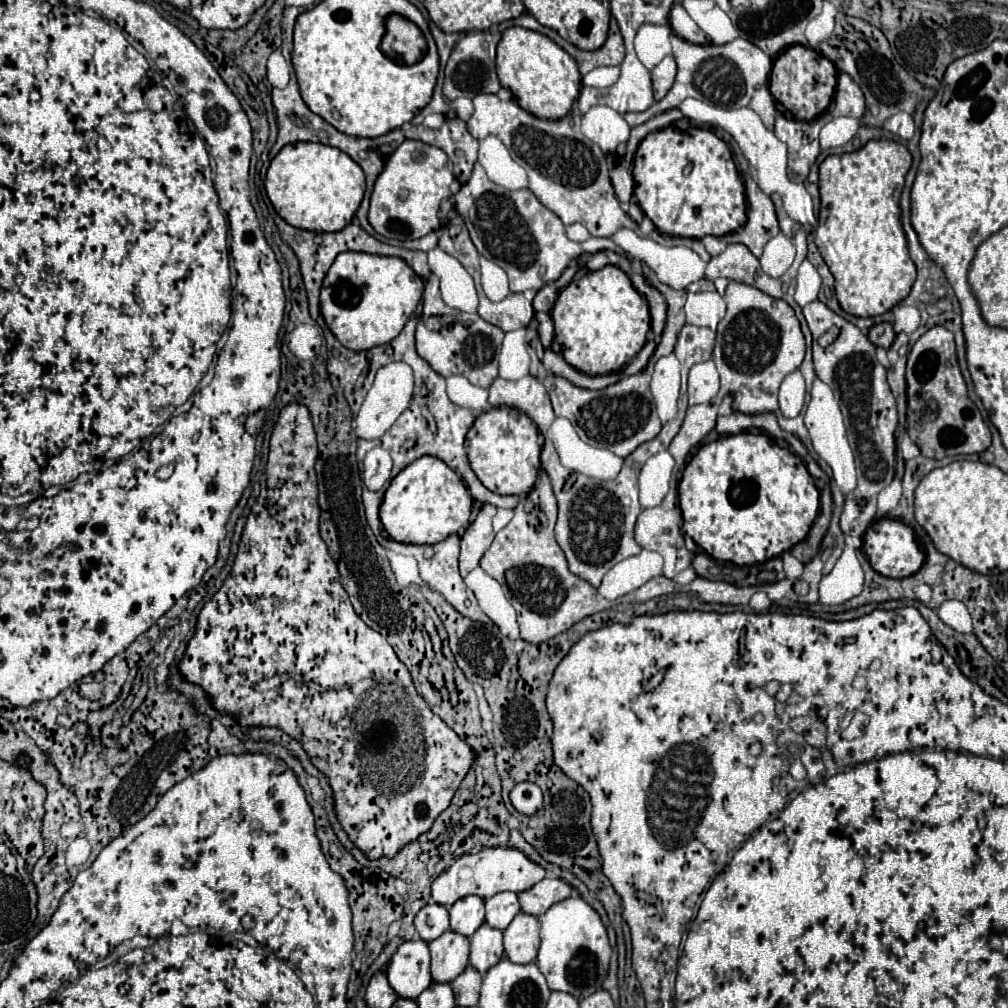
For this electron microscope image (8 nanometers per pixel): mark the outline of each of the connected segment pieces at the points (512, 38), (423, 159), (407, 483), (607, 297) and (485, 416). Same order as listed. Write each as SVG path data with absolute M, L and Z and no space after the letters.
M509 27L503 31L497 45L497 75L501 85L513 93L515 101L541 119L565 117L581 89L581 73L575 59L547 35L525 27Z
M407 139L407 141L403 141L389 157L387 157L387 163L385 163L385 169L379 173L379 177L377 177L377 181L375 181L375 187L373 187L373 193L371 193L371 209L369 209L369 223L371 223L371 227L379 233L379 235L383 235L383 237L391 237L391 239L419 239L419 237L423 237L423 235L427 235L427 233L431 233L431 231L435 231L435 229L439 229L442 225L442 220L439 217L439 209L440 207L452 207L452 204L449 204L450 206L443 206L443 201L451 197L451 191L450 191L450 185L455 181L455 175L453 175L453 165L451 165L451 161L449 161L449 157L447 157L447 153L443 151L443 149L439 149L439 147L433 147L433 145L427 145L427 143L423 143L423 141L415 141L415 139Z
M425 455L409 463L397 477L391 479L379 507L379 519L389 537L399 543L433 545L469 525L471 505L471 495L461 477L441 459Z
M615 265L587 271L581 279L571 281L559 293L551 319L561 355L569 365L587 375L615 373L625 367L641 351L651 329L647 301L635 291L627 273Z
M493 407L489 411L483 411L465 437L471 469L487 489L499 495L529 493L537 481L537 471L541 465L541 447L537 443L537 435L537 425L519 409Z

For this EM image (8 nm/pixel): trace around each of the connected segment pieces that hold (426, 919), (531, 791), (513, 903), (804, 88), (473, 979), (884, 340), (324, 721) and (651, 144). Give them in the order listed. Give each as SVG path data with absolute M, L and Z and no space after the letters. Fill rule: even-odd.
M429 901L417 915L415 915L415 929L427 943L441 937L449 929L449 911L445 905Z
M523 781L511 789L511 803L523 815L535 815L543 807L543 793L535 783Z
M503 891L503 893L497 893L489 899L485 899L485 909L487 909L487 915L485 915L487 925L497 927L501 931L505 931L505 927L521 911L517 893L513 893L513 891Z
M791 45L787 47L773 63L773 71L769 77L769 91L771 95L783 103L797 119L811 121L817 115L821 115L835 91L837 85L837 69L835 65L821 55L819 51L813 51L803 45Z
M467 967L457 979L453 979L453 991L457 1005L473 1007L479 1001L479 989L481 989L481 973L475 967Z
M881 321L881 323L875 323L871 329L869 329L869 341L877 347L885 347L889 349L889 345L893 343L895 339L895 331L893 331L893 325L887 323L887 321Z
M289 403L281 409L271 435L265 497L253 505L247 517L239 553L229 577L199 613L195 635L187 645L179 671L187 681L201 685L209 693L215 709L237 715L237 723L245 727L281 727L285 733L301 741L313 765L327 775L333 787L335 811L349 839L369 859L393 857L409 841L415 841L421 833L429 831L433 821L449 807L475 755L473 749L427 707L425 699L415 691L409 669L399 661L387 639L367 627L353 611L349 595L339 583L337 563L331 559L327 545L319 535L315 459L317 439L311 415L305 405ZM283 485L295 487L295 499L277 495L277 487ZM375 683L401 683L405 695L409 695L409 703L413 703L417 715L421 715L425 763L421 763L421 779L417 779L409 791L401 791L401 795L385 795L385 791L377 791L373 779L365 775L365 755L353 755L353 715L357 715L361 695Z
M675 125L649 133L635 153L633 161L633 179L635 179L635 199L645 211L645 215L655 223L659 233L675 237L693 237L701 239L705 235L727 235L737 231L745 223L745 187L743 179L737 173L731 151L723 139L713 131L693 127L679 129Z

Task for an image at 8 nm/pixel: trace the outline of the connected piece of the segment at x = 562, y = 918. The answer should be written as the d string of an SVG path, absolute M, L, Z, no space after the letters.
M567 897L551 905L541 917L541 947L537 965L553 991L565 991L573 997L587 997L601 989L607 977L611 945L599 913L583 897Z

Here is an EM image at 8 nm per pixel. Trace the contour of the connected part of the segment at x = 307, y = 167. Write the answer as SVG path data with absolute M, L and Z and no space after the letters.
M323 143L285 145L271 161L265 191L275 211L293 227L307 231L341 231L355 215L365 193L363 169L343 151Z

